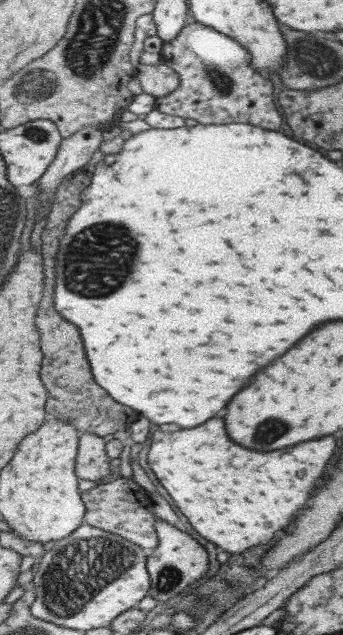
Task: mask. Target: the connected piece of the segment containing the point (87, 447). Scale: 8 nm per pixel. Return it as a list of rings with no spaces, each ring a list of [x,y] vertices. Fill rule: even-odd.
[[[80,433],[77,457],[79,478],[101,483],[108,480],[113,467],[112,458],[106,453],[106,439],[93,433]]]

